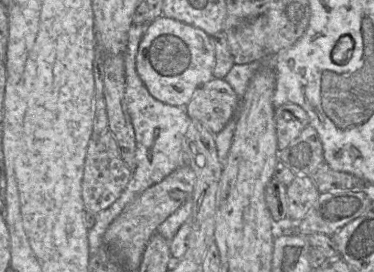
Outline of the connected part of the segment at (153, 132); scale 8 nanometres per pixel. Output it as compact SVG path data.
M133 23L129 29L126 50L123 53L126 76L125 103L135 132L136 166L132 170L131 179L120 197L107 209L96 213L95 224L88 231L88 244L91 254L103 247L104 236L109 225L131 202L147 188L164 180L174 170L182 166L184 162L185 134L191 118L184 107L169 105L155 99L136 71L136 54L148 24Z

